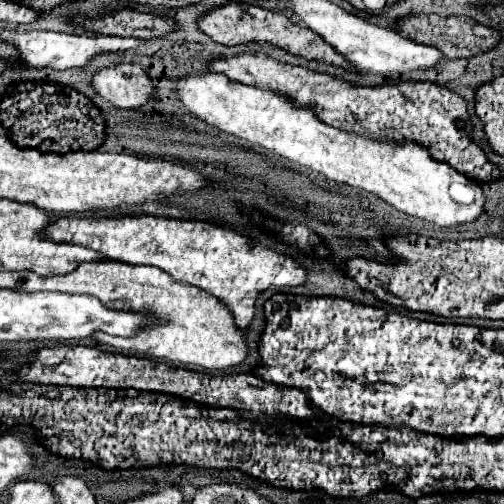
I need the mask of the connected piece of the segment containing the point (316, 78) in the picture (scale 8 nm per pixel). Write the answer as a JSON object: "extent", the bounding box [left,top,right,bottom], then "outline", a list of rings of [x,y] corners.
{"extent":[207,51,501,181],"outline":[[[243,51],[233,57],[215,57],[207,61],[209,73],[223,73],[233,81],[263,87],[263,89],[277,89],[283,95],[291,97],[297,105],[315,107],[323,121],[331,123],[333,127],[343,127],[347,131],[355,131],[359,135],[367,135],[371,139],[389,139],[389,141],[403,141],[411,139],[429,149],[433,159],[449,163],[463,175],[473,177],[475,181],[491,181],[501,175],[495,165],[491,165],[485,153],[469,141],[469,135],[457,127],[459,117],[459,101],[463,101],[453,91],[427,81],[397,81],[391,85],[379,87],[361,87],[353,85],[345,79],[333,77],[329,73],[317,73],[299,65],[281,63],[263,51],[251,55]]]}

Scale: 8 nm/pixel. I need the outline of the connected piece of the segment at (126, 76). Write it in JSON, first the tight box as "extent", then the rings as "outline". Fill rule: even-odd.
{"extent":[93,63,155,109],"outline":[[[133,63],[103,67],[93,75],[93,89],[105,101],[121,109],[137,109],[155,97],[147,73]]]}

